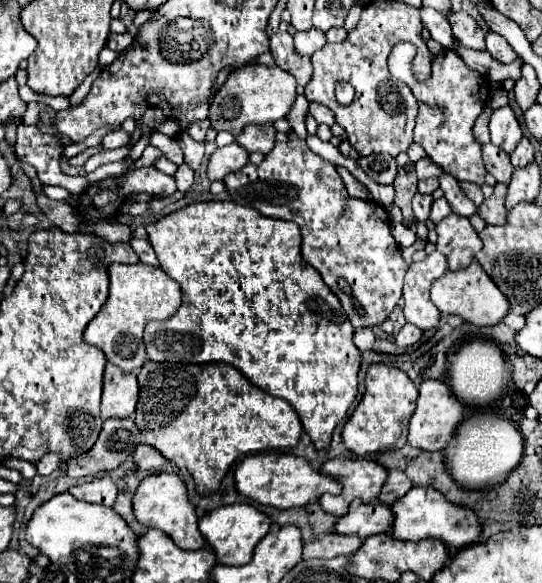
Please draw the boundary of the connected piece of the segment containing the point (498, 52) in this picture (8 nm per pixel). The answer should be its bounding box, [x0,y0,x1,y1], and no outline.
[486,33,516,63]

